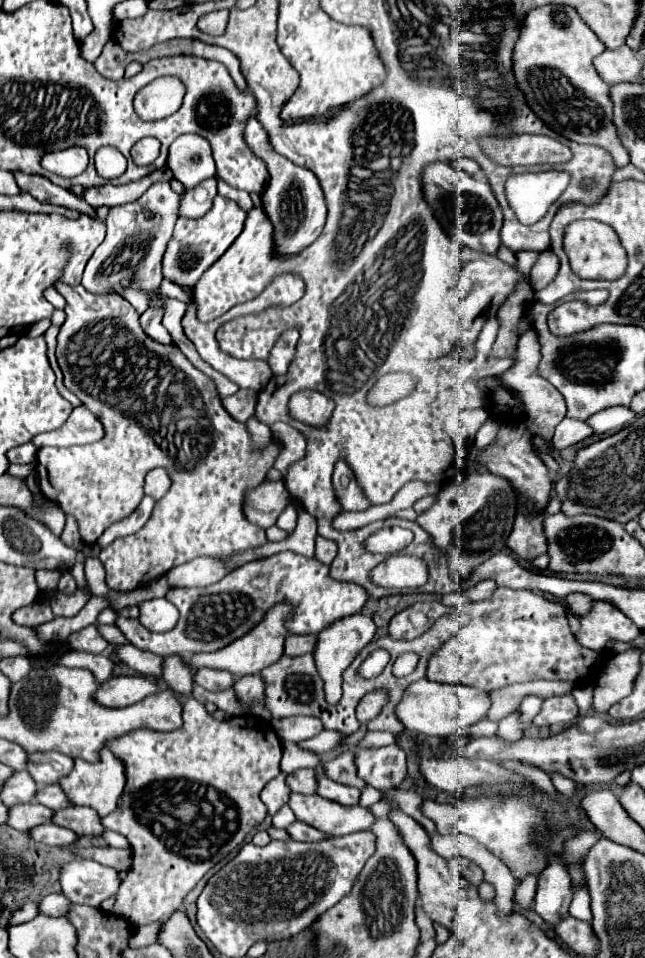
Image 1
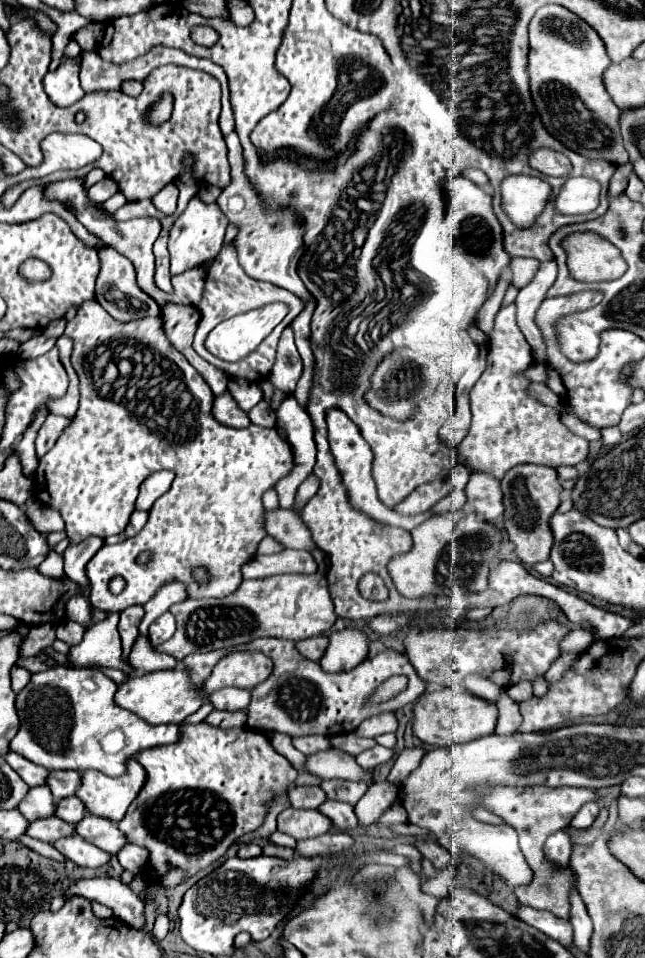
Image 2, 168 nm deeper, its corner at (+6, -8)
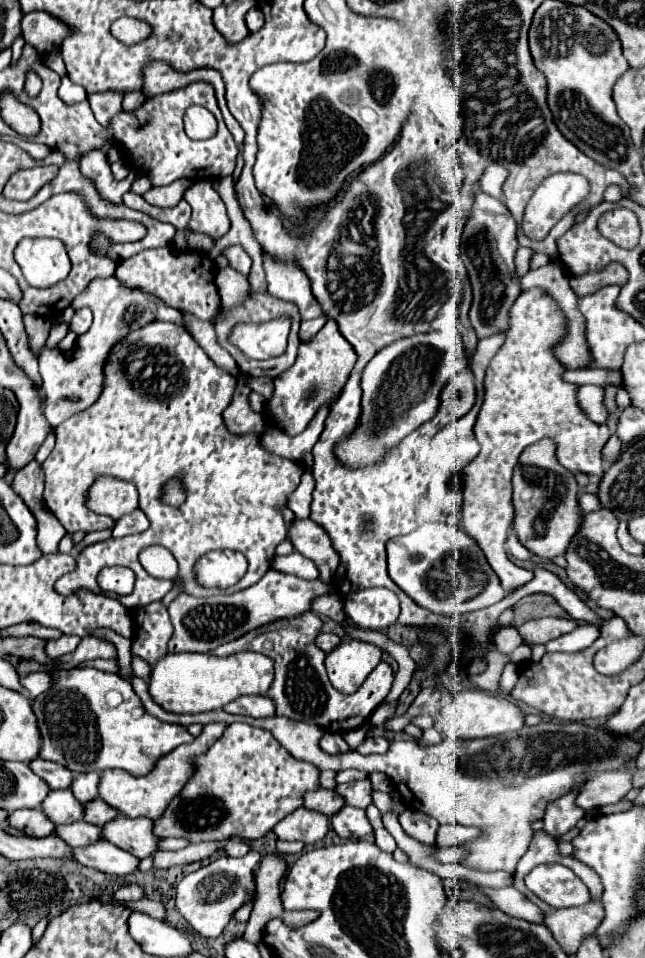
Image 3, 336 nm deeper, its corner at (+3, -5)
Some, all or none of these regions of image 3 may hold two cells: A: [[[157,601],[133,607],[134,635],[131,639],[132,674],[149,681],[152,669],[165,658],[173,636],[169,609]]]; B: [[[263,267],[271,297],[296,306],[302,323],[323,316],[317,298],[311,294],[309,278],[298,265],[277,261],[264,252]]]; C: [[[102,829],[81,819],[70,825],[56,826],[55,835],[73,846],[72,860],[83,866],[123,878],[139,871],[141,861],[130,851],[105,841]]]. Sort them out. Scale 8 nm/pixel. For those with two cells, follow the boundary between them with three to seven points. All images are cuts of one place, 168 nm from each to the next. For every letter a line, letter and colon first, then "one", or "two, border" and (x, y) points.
A: two, border (131, 656), (137, 655), (153, 667)
B: one
C: two, border (103, 840), (97, 841), (94, 844), (78, 846), (75, 849)

